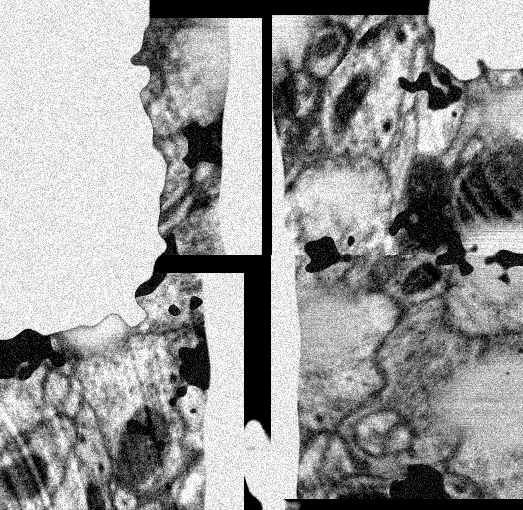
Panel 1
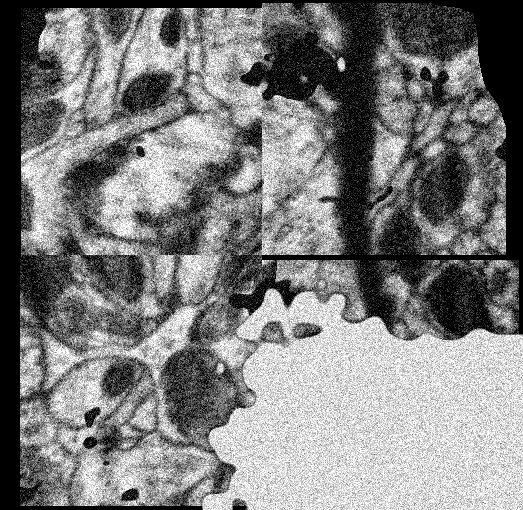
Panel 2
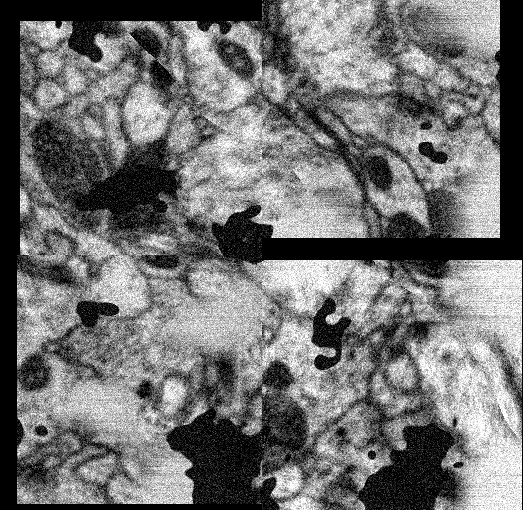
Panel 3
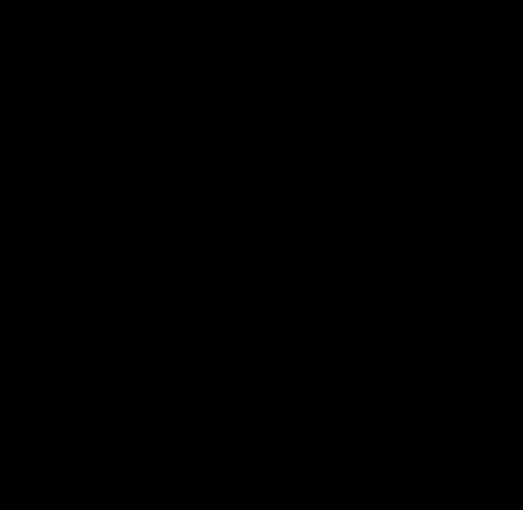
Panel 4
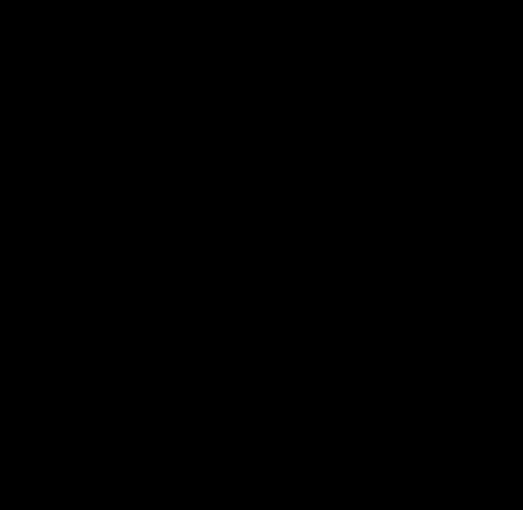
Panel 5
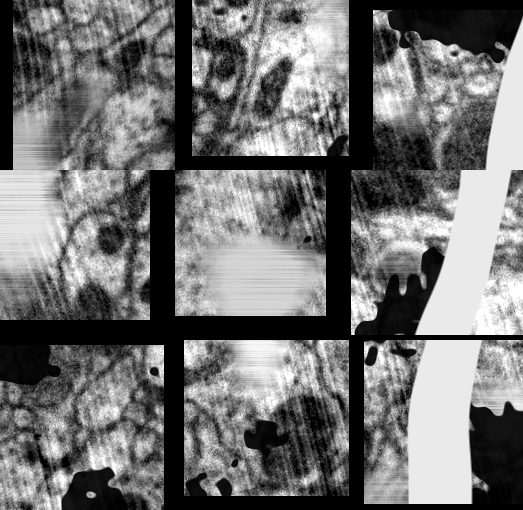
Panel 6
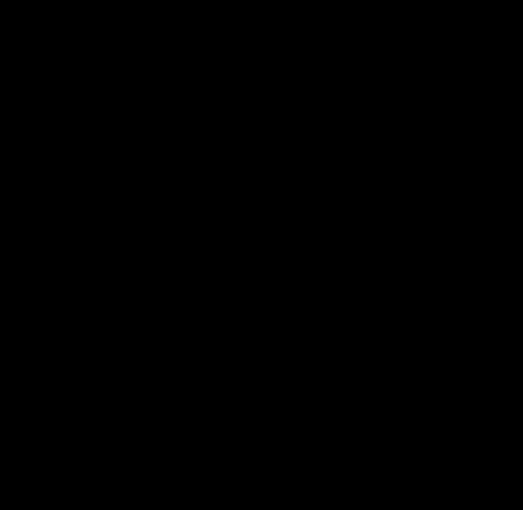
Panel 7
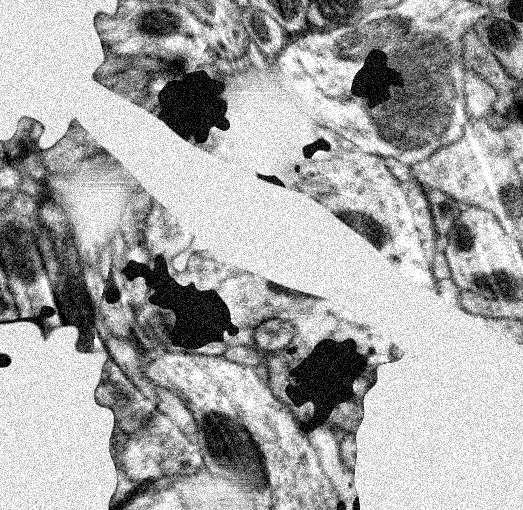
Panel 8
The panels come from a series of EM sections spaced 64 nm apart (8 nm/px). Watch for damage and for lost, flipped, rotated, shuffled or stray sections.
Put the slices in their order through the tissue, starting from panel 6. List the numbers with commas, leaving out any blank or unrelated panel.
6, 1, 3, 2, 8

